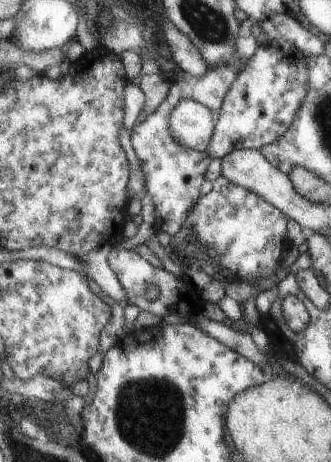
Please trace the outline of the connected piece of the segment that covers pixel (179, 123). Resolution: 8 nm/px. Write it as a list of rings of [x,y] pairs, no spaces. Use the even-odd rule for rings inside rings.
[[[181,100],[167,121],[170,136],[189,149],[205,152],[216,125],[216,112],[200,102]]]

